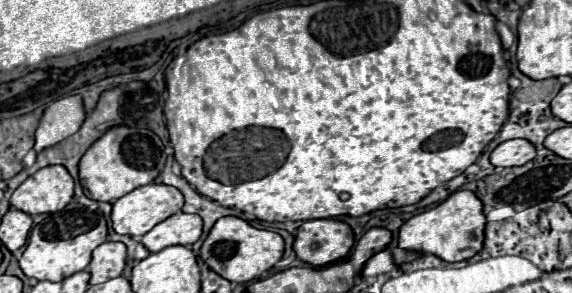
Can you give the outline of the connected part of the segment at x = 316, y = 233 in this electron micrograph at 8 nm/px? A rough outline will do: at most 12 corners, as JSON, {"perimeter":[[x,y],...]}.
{"perimeter":[[308,220],[294,252],[310,266],[350,254],[354,232],[342,220]]}

